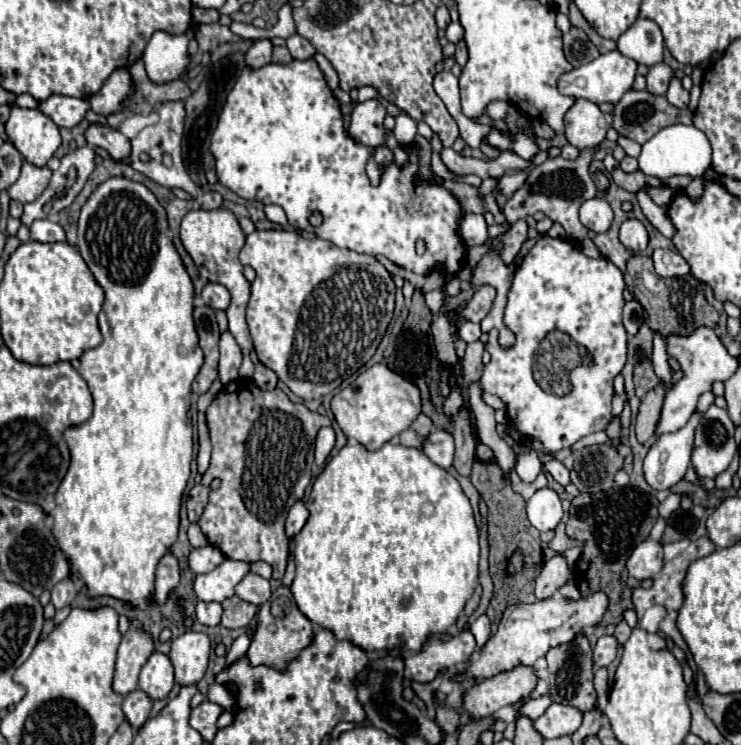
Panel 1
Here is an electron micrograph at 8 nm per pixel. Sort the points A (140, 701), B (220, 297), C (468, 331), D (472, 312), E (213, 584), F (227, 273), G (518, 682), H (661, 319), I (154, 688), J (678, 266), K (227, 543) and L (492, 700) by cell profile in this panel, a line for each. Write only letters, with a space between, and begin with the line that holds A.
A
B
C
D
E
F
G L
H
I
J
K

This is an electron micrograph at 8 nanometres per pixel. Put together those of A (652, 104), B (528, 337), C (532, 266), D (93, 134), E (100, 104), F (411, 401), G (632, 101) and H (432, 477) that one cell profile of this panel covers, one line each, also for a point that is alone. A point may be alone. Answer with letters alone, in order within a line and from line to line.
A G
B C
D
E
F
H

